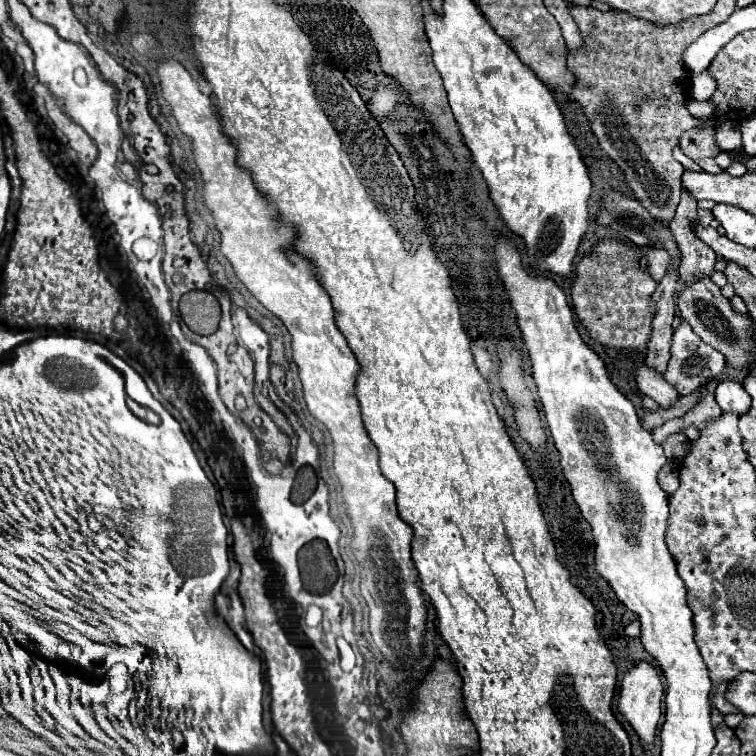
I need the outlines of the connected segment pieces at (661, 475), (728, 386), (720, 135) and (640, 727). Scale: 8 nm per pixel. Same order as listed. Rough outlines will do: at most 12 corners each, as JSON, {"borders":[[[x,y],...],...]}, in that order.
{"borders":[[[666,464],[658,472],[658,484],[666,494],[676,490],[678,468]],[[720,380],[714,390],[724,412],[744,414],[748,392],[736,380]],[[734,122],[716,130],[718,146],[724,152],[740,148],[740,130]],[[640,662],[624,674],[618,712],[644,752],[662,716],[660,672]]]}

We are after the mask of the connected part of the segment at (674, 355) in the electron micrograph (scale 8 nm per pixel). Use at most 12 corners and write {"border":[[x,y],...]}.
{"border":[[688,322],[674,332],[664,378],[692,394],[726,360]]}

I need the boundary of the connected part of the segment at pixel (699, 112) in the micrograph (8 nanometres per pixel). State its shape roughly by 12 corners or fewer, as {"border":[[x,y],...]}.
{"border":[[690,100],[686,108],[696,118],[714,114],[712,102]]}

